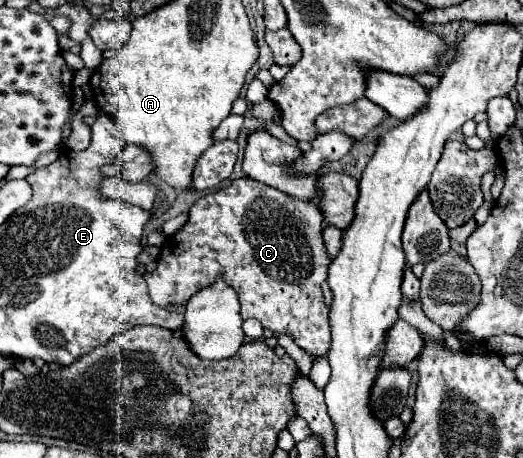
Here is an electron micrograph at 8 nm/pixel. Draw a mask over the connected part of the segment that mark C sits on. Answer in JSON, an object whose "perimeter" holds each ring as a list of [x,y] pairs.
{"perimeter":[[[240,177],[222,191],[198,199],[190,209],[186,225],[174,235],[166,237],[156,271],[144,273],[150,299],[160,309],[168,309],[172,305],[184,307],[194,293],[222,277],[238,291],[242,319],[254,317],[264,325],[264,329],[270,329],[276,335],[290,333],[296,345],[300,345],[310,355],[324,355],[330,349],[330,309],[322,301],[320,285],[328,277],[330,257],[322,241],[322,219],[324,217],[316,205],[300,203],[256,179]]]}

